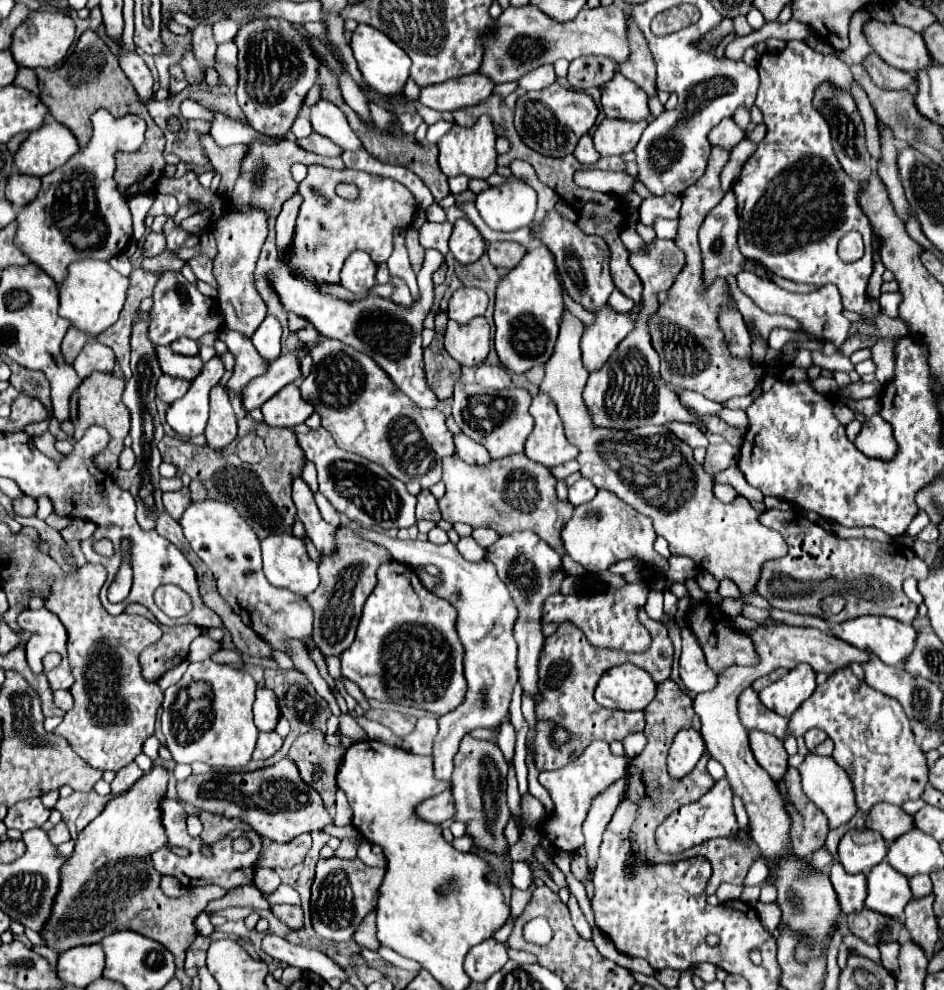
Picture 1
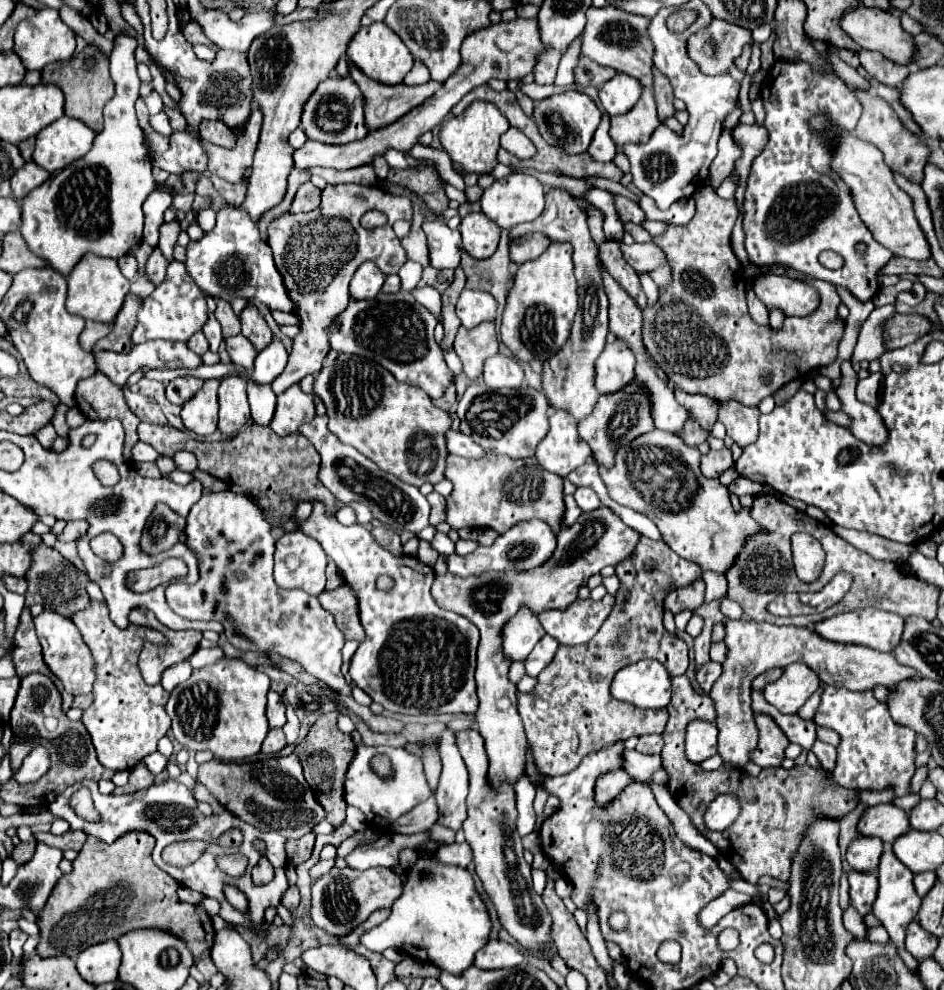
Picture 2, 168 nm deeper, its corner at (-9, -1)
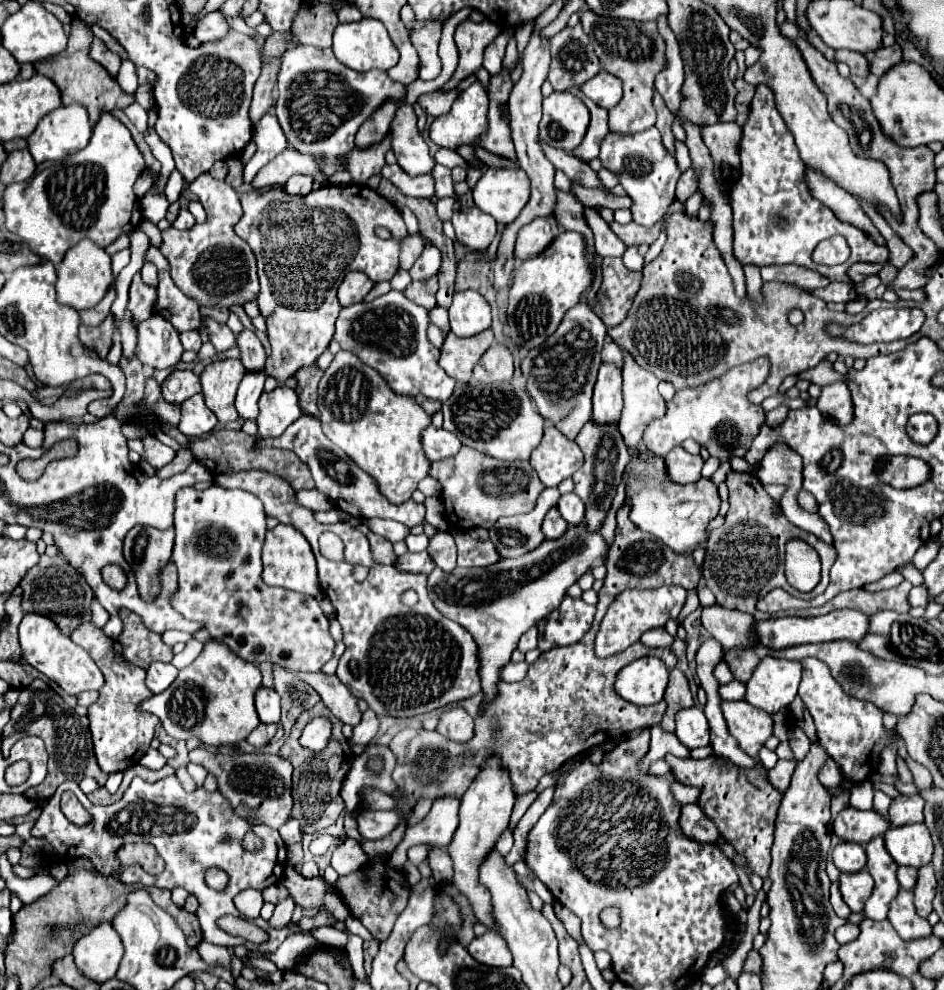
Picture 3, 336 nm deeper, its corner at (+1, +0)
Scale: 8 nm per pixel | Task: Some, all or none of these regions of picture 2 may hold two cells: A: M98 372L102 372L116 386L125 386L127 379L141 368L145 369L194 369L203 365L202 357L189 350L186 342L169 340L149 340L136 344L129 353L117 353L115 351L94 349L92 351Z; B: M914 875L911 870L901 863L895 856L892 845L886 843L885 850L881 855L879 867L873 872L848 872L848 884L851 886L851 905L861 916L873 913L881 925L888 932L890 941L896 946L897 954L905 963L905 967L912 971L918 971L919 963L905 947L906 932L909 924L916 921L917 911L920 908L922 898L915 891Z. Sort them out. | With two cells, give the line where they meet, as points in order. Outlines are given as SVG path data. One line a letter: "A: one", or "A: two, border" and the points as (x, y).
A: one
B: two, border (876, 871), (878, 887), (876, 898), (871, 907), (872, 912)

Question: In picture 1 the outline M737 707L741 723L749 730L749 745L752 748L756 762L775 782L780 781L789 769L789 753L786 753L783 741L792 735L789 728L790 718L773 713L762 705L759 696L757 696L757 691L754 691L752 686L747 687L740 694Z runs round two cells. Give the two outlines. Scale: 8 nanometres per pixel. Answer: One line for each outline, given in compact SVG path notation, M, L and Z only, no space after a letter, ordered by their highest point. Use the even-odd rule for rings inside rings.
M752 686L740 694L737 707L741 723L746 729L765 731L782 742L792 735L789 728L790 718L773 713L762 705Z
M749 730L749 745L758 765L772 777L780 781L789 769L788 758L781 739L760 730Z

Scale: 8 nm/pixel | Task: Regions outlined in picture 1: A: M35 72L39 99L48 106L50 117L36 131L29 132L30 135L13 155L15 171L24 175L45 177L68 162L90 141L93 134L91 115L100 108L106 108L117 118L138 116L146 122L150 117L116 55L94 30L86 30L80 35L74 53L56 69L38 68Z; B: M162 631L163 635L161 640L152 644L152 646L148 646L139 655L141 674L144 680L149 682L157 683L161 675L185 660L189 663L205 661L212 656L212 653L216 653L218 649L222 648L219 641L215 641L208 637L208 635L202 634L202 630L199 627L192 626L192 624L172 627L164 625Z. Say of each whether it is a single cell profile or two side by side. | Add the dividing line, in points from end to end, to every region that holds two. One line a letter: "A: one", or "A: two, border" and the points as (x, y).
A: two, border (50, 117), (61, 122), (73, 134), (80, 148)
B: two, border (201, 634), (189, 645), (186, 659)

